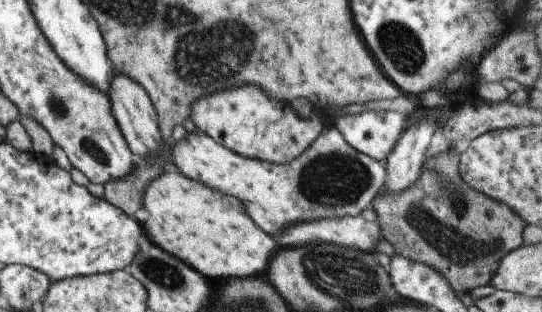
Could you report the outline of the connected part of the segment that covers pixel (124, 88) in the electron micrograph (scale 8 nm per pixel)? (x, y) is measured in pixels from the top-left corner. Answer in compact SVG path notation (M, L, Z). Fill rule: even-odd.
M116 70L115 73L110 83L108 98L110 99L111 111L113 112L113 117L117 120L119 131L123 134L127 145L135 155L147 158L154 157L160 162L161 155L153 153L161 149L163 139L161 139L159 131L158 115L148 97L148 93L139 82L132 80L128 75L119 73Z

